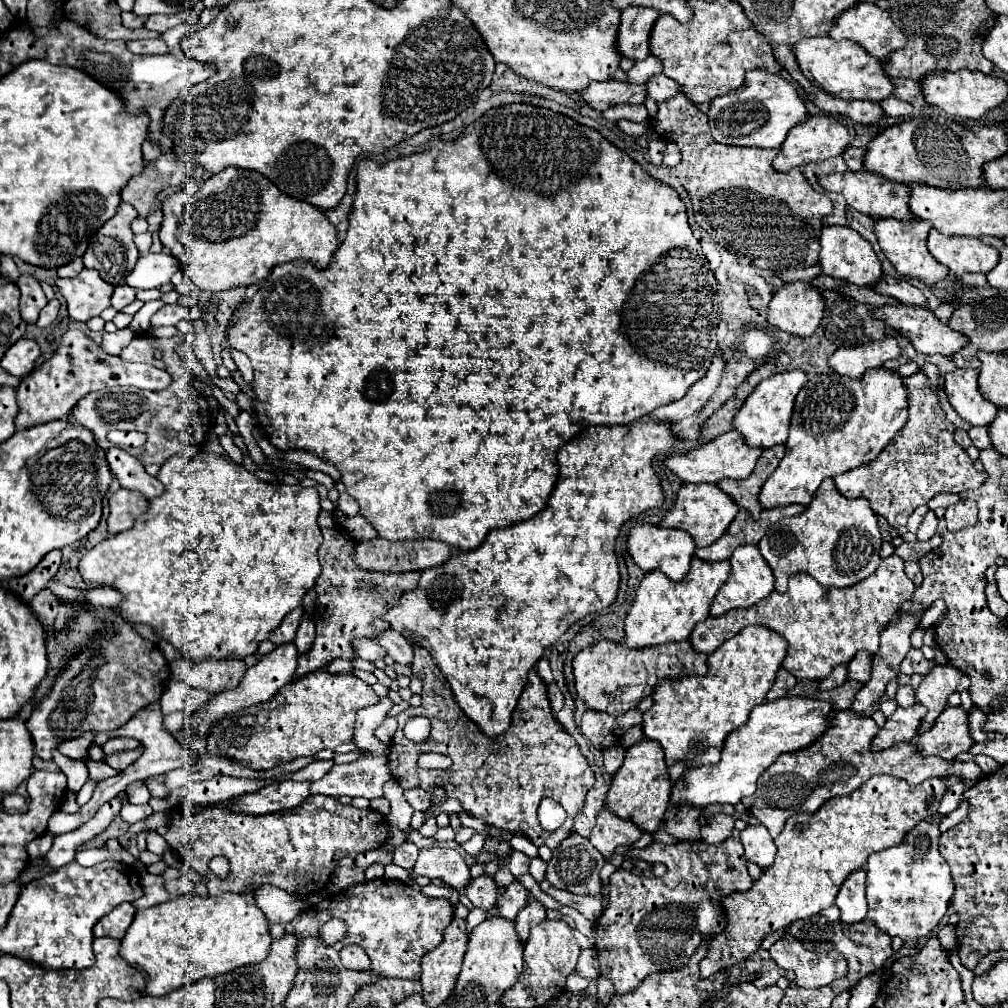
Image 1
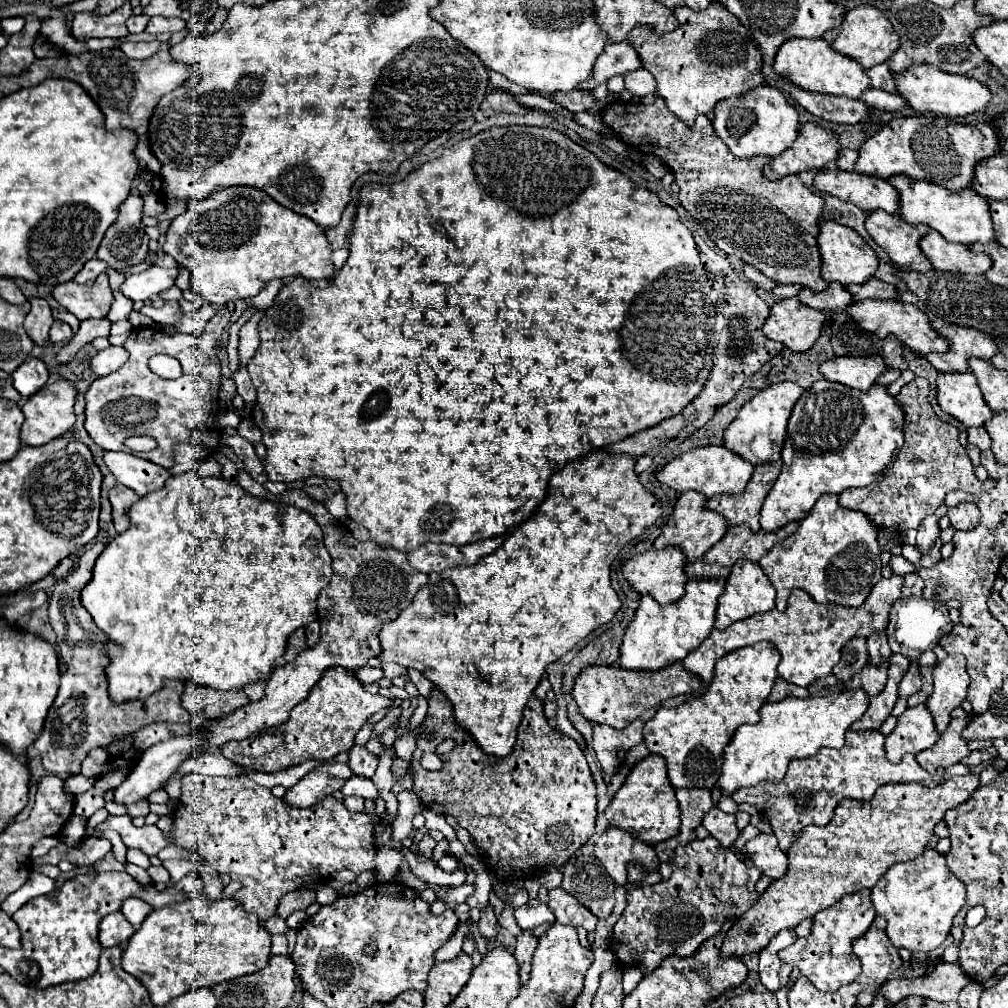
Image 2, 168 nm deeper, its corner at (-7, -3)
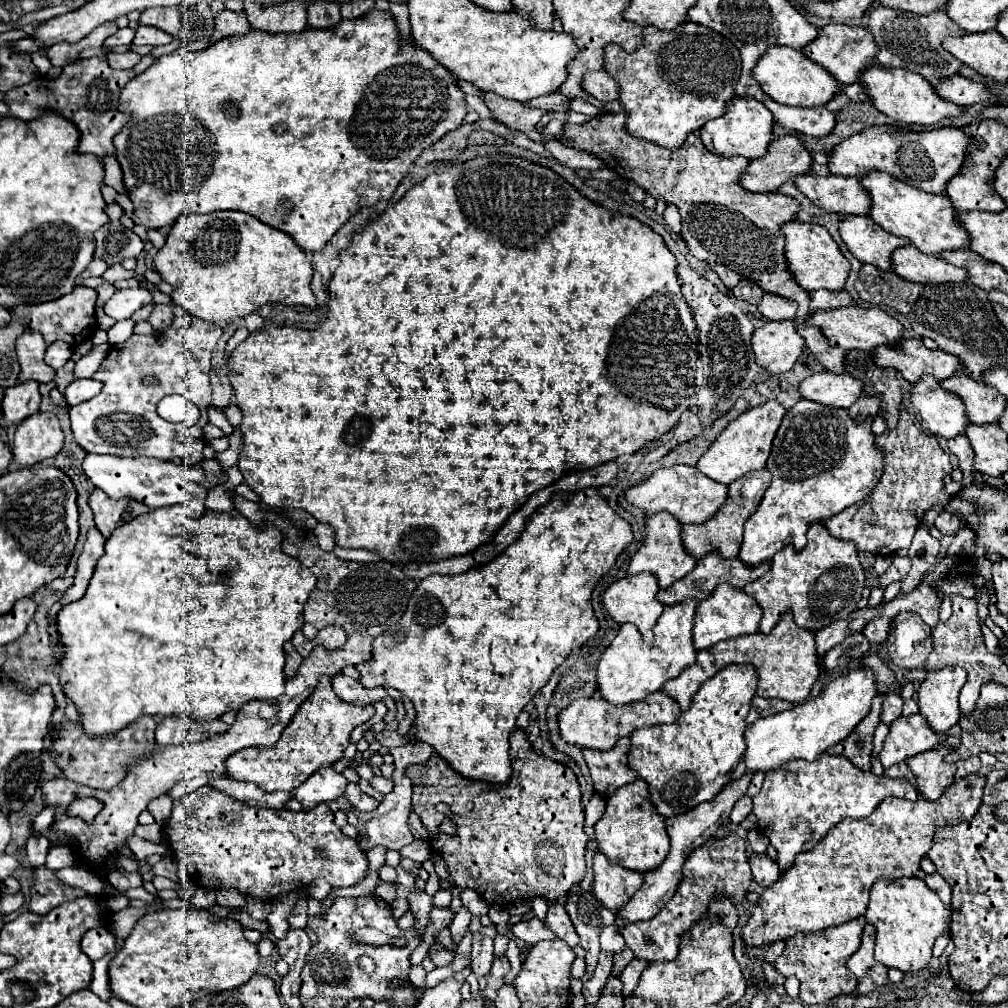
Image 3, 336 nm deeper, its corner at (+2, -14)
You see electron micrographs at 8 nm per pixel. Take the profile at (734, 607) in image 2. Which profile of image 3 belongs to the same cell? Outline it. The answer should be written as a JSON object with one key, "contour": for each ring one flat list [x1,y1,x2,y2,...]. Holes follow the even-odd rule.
{"contour":[[719,584,719,588,715,588,715,592,711,594,711,600,703,600,699,602,697,614,695,614,695,628,693,628,693,640,695,640,695,648,703,650,703,648,711,648,713,644,727,640,727,638,735,638,735,636,743,636,743,634,755,634,759,630,759,622,761,622,761,608,759,604,745,594,745,590,735,588,731,584]]}

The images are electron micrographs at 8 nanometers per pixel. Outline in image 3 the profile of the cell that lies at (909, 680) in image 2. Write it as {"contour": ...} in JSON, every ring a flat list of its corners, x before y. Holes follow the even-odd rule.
{"contour":[[887,694,883,700,883,714,881,714,881,722,891,724,895,718,901,716,901,708,903,708,903,698,899,694]]}

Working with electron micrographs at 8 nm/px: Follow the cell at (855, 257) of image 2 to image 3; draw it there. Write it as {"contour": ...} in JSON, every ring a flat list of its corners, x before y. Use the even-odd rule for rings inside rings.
{"contour":[[793,220,783,226,783,234,787,240,785,252,787,252,789,268,795,272,795,280,799,280,799,284,807,292,821,290,821,288,831,290,831,292,843,290,843,286,849,278,849,272,851,272,851,264,841,254,839,246,835,244,835,240,827,232,827,228,823,228,819,224,807,224,801,220]]}

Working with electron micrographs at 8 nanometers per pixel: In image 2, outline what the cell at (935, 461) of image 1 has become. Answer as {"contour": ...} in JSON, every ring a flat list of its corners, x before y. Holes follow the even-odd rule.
{"contour":[[916,377,912,383,902,387,896,395,896,403,904,411,904,447,898,451,892,467,880,477,880,481,876,481,876,485,848,489,838,497,838,503,844,509,862,511,878,527,892,533,918,529,922,519,932,515,936,507,944,503,944,495,948,491,962,489,968,493,986,493,996,483,994,479,980,483,974,477,968,453,958,441,958,427,940,421,930,405,928,393,930,385,922,377]]}

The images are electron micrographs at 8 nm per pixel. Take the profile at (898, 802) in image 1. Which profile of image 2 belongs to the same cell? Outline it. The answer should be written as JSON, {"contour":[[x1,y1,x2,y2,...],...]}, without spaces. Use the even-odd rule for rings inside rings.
{"contour":[[970,773,964,777,952,777,934,789,912,785,912,783,900,783,900,785,888,783,888,785,882,785,870,801,844,799,836,807,834,819,826,827,806,827,802,831,802,835,790,847,790,853,788,853,790,865,788,865,786,875,772,881,770,887,758,897,754,907,748,909,736,921,738,925,734,925,734,929,728,933,722,945,722,953,742,957,746,953,762,951,770,943,770,939,776,937,782,929,794,929,800,921,814,917,818,911,836,905,848,893,856,893,860,889,872,889,892,865,900,861,910,861,918,857,920,853,924,853,928,841,934,835,934,827,938,821,942,821,944,813,968,801,968,797,972,797,972,793,978,787,980,787,978,775]]}

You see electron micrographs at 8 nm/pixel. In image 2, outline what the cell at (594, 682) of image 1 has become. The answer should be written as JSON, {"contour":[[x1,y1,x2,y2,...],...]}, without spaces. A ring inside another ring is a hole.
{"contour":[[682,661,662,669,662,671,626,671,620,665,610,665,610,667,588,667,582,671,582,675,576,679,572,697,578,705,580,715,590,721,590,723,600,723,600,725,610,725,614,729,624,729,636,717,640,717,644,711,658,707,662,701,692,693,700,689,700,679,686,671,682,667]]}

